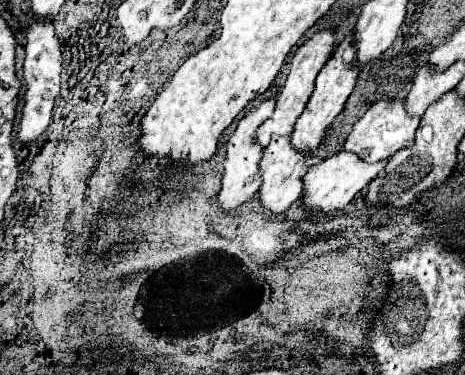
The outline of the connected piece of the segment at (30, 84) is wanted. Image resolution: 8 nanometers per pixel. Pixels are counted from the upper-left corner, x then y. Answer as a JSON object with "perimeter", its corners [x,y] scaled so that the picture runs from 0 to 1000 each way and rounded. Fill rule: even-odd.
{"perimeter":[[[75,53],[65,64],[56,91],[56,160],[52,160],[52,288],[39,331],[39,379],[60,384],[90,363],[112,315],[116,267],[129,245],[129,187],[133,187],[133,139],[129,112],[116,91],[116,69],[101,53]]]}

